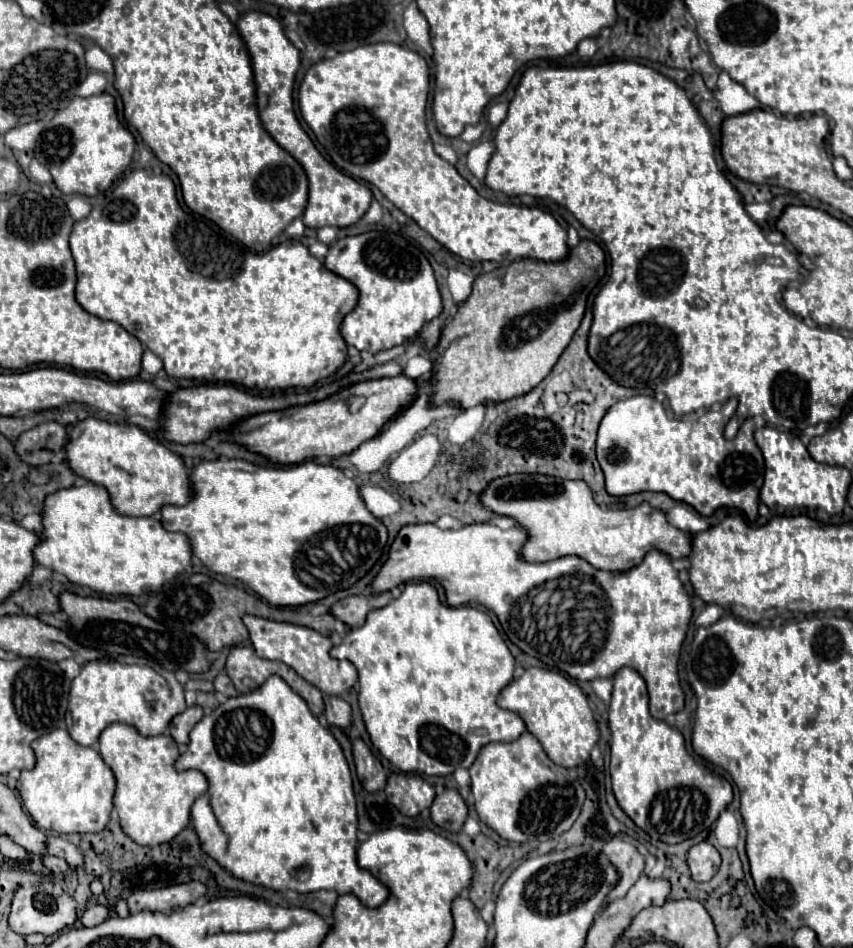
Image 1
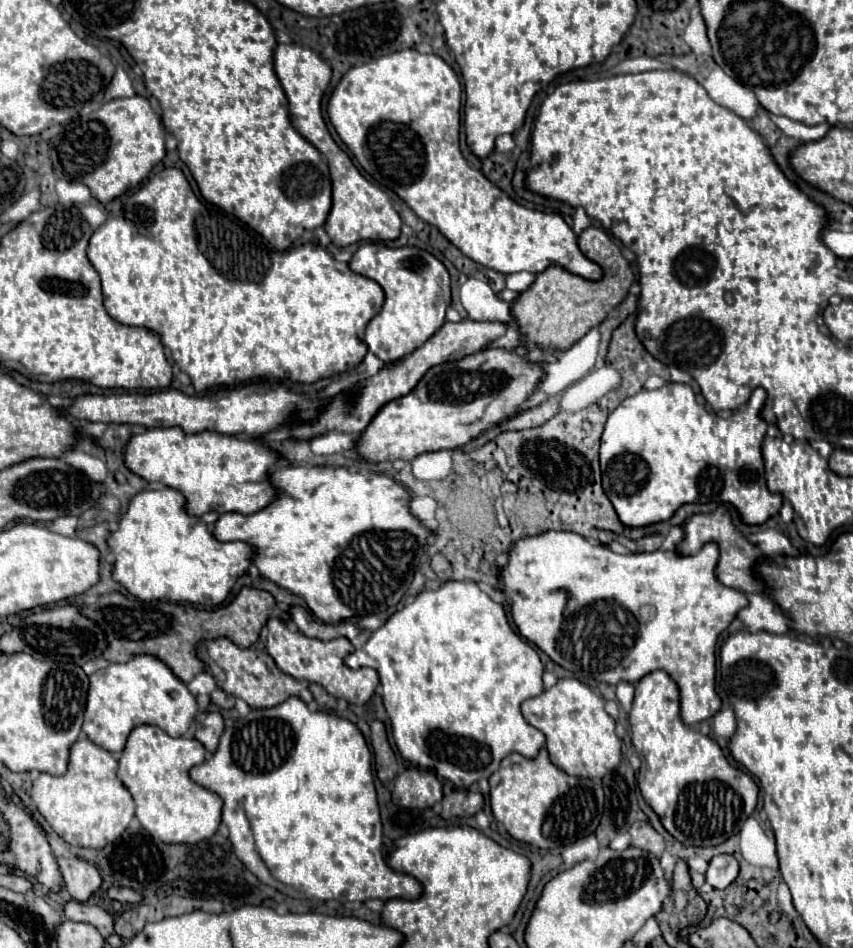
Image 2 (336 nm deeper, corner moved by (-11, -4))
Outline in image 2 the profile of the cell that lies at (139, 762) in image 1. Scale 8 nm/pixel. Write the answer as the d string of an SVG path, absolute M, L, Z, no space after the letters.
M139 725L129 733L127 745L118 762L117 775L133 795L137 805L135 815L141 821L141 825L151 833L153 839L159 839L163 843L199 843L203 839L209 839L217 831L221 823L221 807L223 807L221 797L197 785L189 777L189 769L203 761L205 761L205 749L201 747L201 743L197 743L197 739L169 737L163 729L155 725Z

